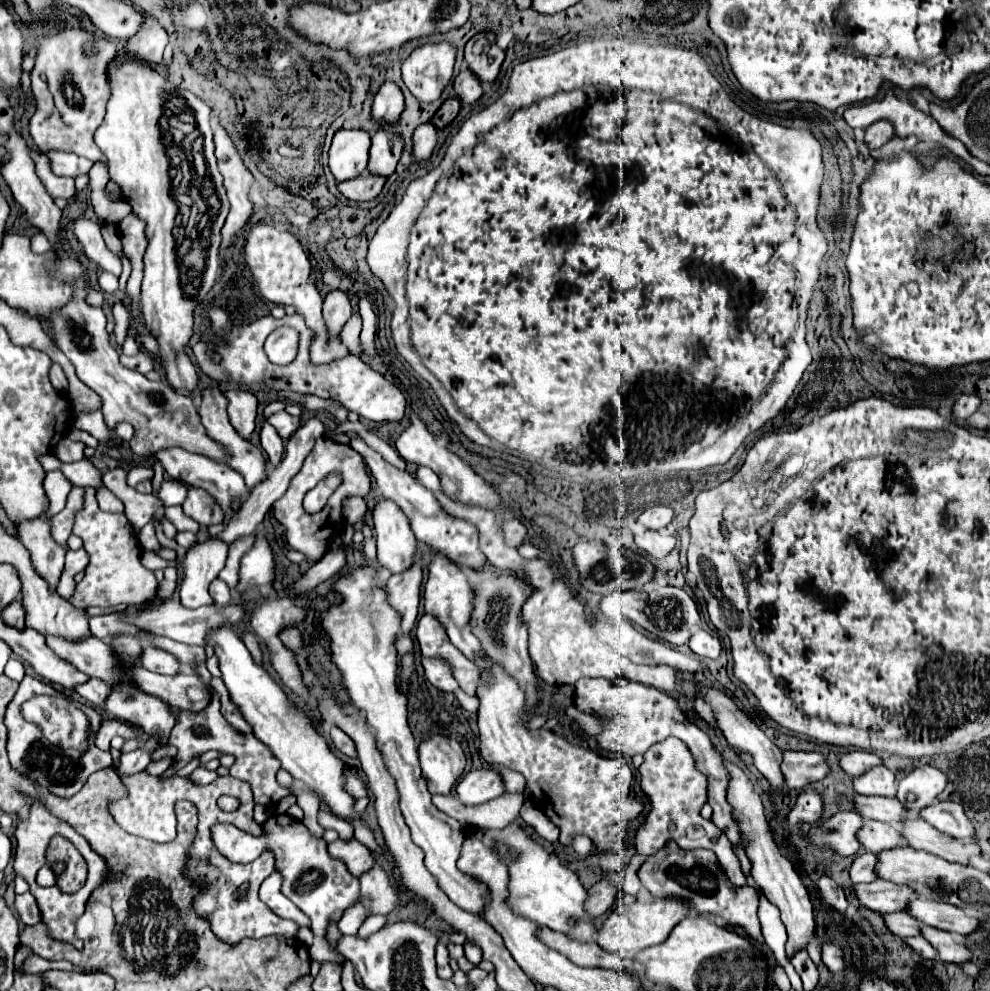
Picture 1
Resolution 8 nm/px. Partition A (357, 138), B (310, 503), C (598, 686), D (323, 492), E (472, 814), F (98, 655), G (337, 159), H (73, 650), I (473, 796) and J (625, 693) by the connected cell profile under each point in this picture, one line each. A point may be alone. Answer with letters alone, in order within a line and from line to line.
A G
B D
C J
E
F H
I

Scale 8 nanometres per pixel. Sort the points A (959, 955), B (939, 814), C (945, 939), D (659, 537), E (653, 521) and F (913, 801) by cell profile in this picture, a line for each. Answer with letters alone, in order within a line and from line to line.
A C
B
D
E
F

